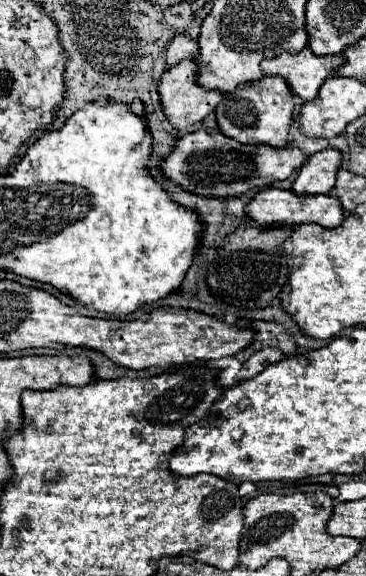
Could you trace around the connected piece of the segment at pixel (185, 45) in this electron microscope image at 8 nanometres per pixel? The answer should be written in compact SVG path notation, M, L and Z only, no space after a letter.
M177 35L169 41L167 51L165 51L165 65L175 67L183 59L195 59L197 55L197 41L185 35Z

